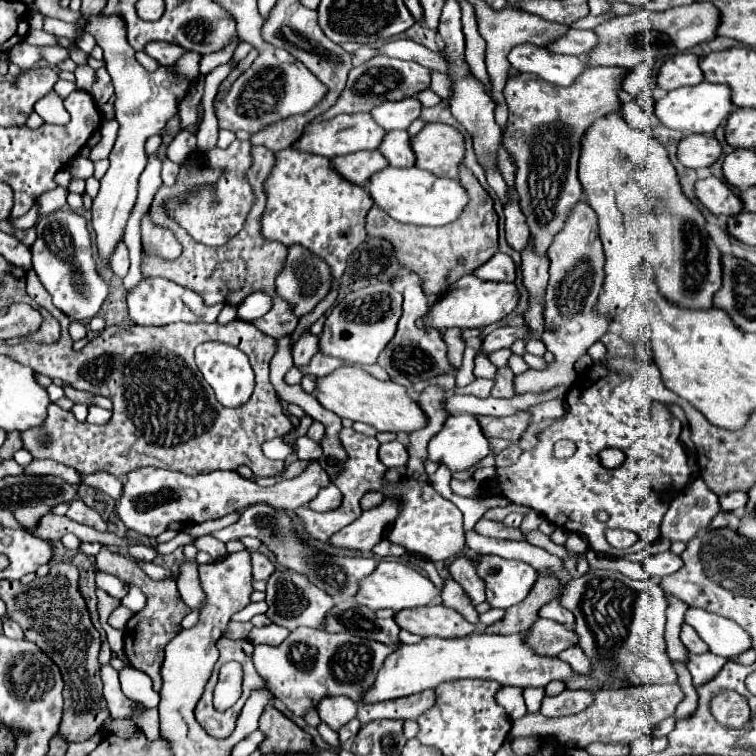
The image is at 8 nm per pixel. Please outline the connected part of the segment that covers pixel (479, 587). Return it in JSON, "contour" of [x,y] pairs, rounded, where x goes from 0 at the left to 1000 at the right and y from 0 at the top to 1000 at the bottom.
{"contour":[[[619,734],[603,737],[595,747],[595,761],[598,761],[601,769],[606,769],[614,776],[614,782],[619,784],[619,790],[624,792],[627,800],[632,800],[643,792],[643,784],[640,784],[643,771],[632,761],[630,745],[627,745],[624,737],[619,737]]]}

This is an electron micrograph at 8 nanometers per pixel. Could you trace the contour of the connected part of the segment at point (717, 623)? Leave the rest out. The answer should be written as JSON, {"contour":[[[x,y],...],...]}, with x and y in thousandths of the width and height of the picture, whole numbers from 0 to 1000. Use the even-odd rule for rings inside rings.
{"contour":[[[910,803],[905,821],[923,835],[942,864],[955,869],[976,869],[995,856],[995,843],[974,821],[929,803]]]}

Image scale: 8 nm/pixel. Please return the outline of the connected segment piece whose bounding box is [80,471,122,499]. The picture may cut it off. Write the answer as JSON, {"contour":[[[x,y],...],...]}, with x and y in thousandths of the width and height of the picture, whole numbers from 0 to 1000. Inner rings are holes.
{"contour":[[[127,623],[122,628],[108,628],[108,639],[111,642],[119,642],[124,647],[132,647],[132,649],[140,649],[146,657],[156,660],[156,652],[161,652],[161,636],[148,628],[148,626],[140,626],[140,623]]]}

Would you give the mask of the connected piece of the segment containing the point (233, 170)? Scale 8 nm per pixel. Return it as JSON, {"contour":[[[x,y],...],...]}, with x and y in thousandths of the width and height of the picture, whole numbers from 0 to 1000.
{"contour":[[[310,187],[302,197],[288,197],[283,194],[280,200],[272,200],[267,205],[267,213],[275,221],[294,224],[294,231],[286,242],[286,253],[275,255],[275,247],[257,255],[257,261],[249,266],[249,271],[238,271],[238,266],[228,266],[222,271],[225,279],[230,279],[230,290],[265,321],[302,321],[312,308],[317,308],[325,284],[331,282],[336,271],[336,255],[331,242],[325,239],[325,226],[333,218],[331,208],[331,187]]]}

